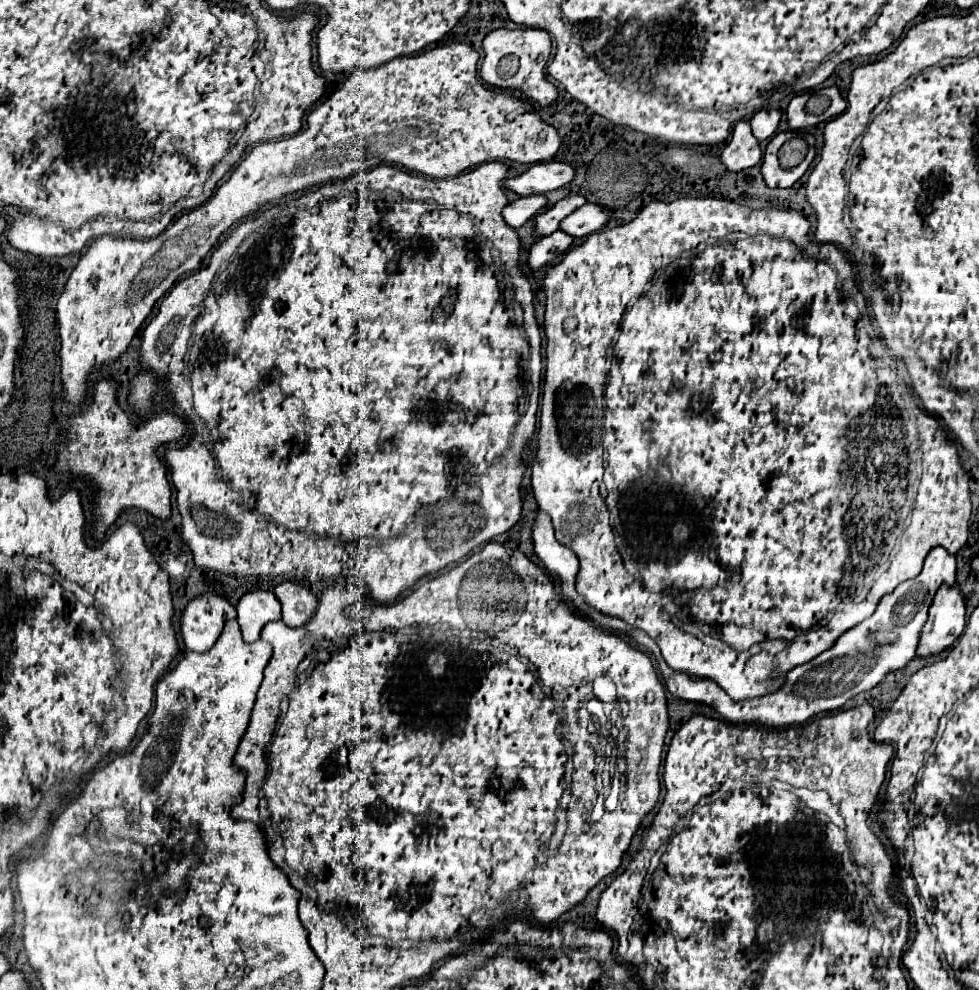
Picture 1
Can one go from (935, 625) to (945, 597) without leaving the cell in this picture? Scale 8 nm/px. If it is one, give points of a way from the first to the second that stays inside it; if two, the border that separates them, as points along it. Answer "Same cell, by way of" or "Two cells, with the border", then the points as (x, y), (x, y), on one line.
Same cell, by way of (947, 612)

